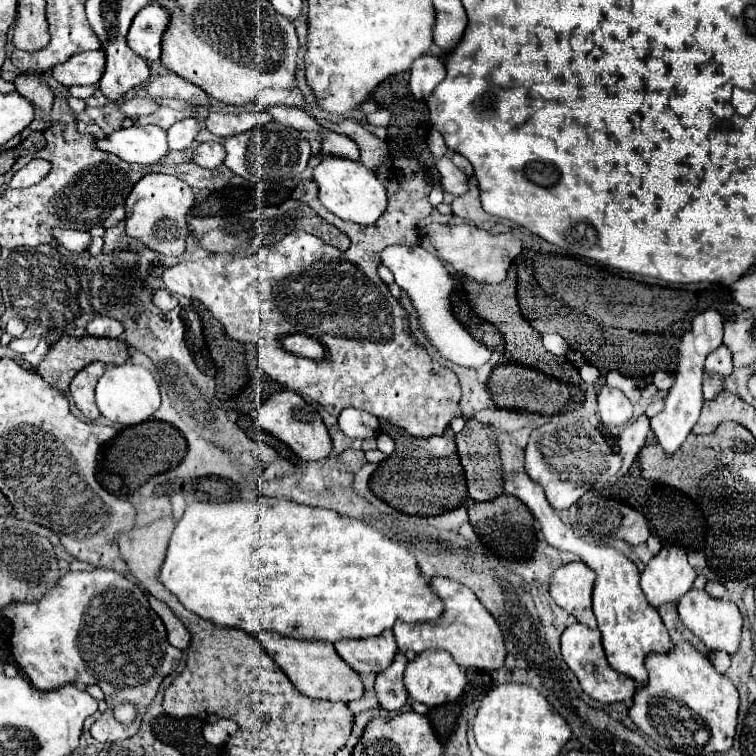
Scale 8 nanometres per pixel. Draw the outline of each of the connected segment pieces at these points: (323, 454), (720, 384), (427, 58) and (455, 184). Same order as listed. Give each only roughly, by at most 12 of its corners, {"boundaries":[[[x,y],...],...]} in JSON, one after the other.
{"boundaries":[[[284,389],[258,407],[262,429],[304,461],[332,451],[322,417]],[[704,375],[704,397],[724,391],[724,381]],[[422,55],[412,63],[410,89],[428,99],[446,77],[442,59]],[[438,159],[446,193],[464,195],[470,189],[470,177],[450,161]]]}

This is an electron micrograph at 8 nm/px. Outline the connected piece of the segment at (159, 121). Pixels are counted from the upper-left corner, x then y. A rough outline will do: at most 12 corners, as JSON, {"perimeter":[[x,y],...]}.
{"perimeter":[[162,105],[156,113],[136,119],[136,125],[158,125],[168,131],[176,121],[192,117],[194,109]]}

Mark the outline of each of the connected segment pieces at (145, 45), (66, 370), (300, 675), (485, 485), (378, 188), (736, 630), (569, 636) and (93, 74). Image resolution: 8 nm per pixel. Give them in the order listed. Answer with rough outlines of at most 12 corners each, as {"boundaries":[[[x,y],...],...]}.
{"boundaries":[[[156,3],[136,13],[130,49],[148,61],[160,59],[168,11]],[[60,337],[38,373],[66,393],[88,363],[122,365],[128,345],[118,339]],[[262,631],[258,641],[312,699],[350,703],[360,675],[330,643]],[[476,419],[456,433],[468,497],[504,493],[494,429]],[[358,161],[314,167],[322,205],[372,225],[386,211],[384,185]],[[690,589],[684,625],[710,651],[736,653],[742,615],[732,601]],[[562,633],[562,657],[598,703],[628,701],[636,681],[608,665],[602,635]],[[104,51],[72,55],[52,69],[70,85],[94,85],[104,73]]]}

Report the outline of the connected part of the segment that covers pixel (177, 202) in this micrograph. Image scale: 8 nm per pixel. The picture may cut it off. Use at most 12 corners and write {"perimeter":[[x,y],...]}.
{"perimeter":[[144,175],[126,199],[126,235],[180,257],[192,187]]}

